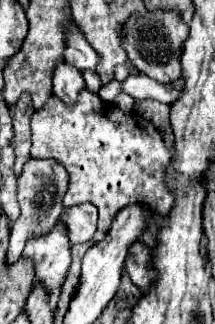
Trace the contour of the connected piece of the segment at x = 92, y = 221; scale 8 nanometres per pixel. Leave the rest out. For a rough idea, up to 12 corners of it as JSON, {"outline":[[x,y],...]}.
{"outline":[[74,205],[64,223],[72,243],[92,241],[96,233],[96,207]]}

